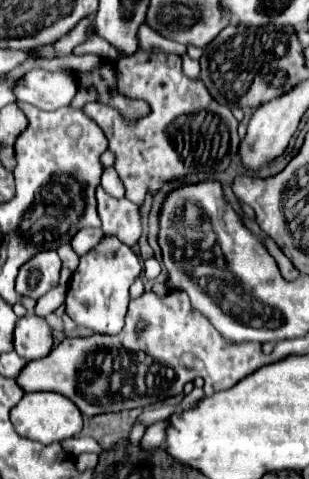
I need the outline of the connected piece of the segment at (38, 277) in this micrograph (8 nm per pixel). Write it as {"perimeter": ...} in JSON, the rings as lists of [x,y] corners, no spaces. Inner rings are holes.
{"perimeter":[[[40,251],[28,263],[24,263],[24,267],[20,267],[20,273],[16,277],[16,291],[18,295],[38,299],[58,285],[58,275],[60,275],[58,253]]]}

